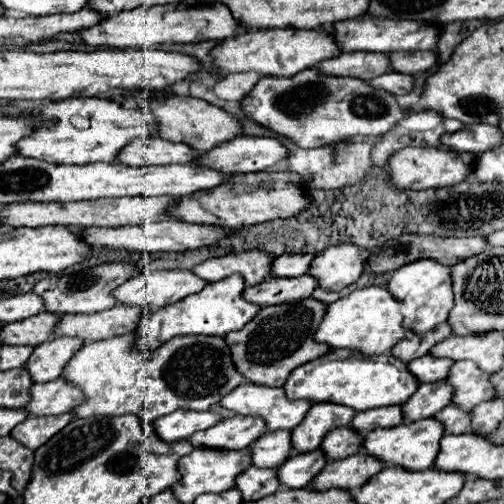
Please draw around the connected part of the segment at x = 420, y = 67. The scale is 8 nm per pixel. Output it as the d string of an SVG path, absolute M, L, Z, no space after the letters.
M400 51L400 53L392 53L390 57L392 57L392 69L408 75L424 73L438 61L436 51L412 51L412 53Z

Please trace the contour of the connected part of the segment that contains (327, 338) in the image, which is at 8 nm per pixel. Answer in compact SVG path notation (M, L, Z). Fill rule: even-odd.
M364 287L356 289L350 295L328 305L316 333L314 341L326 343L330 349L354 349L366 357L388 353L400 339L408 335L408 329L402 327L404 315L408 313L408 305L390 297L384 287Z

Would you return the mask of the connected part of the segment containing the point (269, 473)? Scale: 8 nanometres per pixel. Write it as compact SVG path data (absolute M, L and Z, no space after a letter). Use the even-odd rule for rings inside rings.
M248 467L246 471L242 471L236 477L234 487L240 489L244 501L256 501L256 499L260 499L260 497L264 497L268 493L274 493L278 489L276 471L274 469Z

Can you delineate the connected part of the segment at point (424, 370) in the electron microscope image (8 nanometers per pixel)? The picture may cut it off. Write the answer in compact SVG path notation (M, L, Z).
M424 355L420 359L410 361L408 371L418 379L418 383L436 383L444 379L444 373L448 373L448 365L452 365L452 361Z

